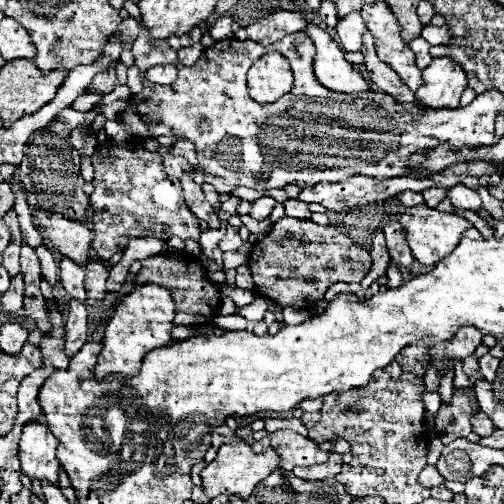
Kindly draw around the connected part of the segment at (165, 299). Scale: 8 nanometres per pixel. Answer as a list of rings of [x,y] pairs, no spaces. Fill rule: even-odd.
[[[160,284],[136,286],[134,292],[126,294],[118,302],[112,318],[108,320],[102,340],[102,352],[98,356],[98,364],[94,370],[96,380],[102,380],[110,374],[136,376],[142,368],[144,354],[170,344],[172,318],[174,318],[174,302],[164,286]]]

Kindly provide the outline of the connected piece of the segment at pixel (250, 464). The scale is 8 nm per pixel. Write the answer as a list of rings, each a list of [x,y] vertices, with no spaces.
[[[240,442],[240,444],[224,444],[218,450],[218,456],[214,462],[210,462],[202,472],[202,488],[206,492],[208,498],[216,498],[220,494],[226,496],[238,496],[242,500],[246,500],[254,486],[258,482],[262,482],[270,472],[274,472],[278,468],[278,458],[276,458],[276,450],[266,450],[264,454],[252,454],[252,448],[248,442]]]

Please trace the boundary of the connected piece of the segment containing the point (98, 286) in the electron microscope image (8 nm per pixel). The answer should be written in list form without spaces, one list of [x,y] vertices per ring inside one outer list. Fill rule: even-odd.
[[[90,260],[86,264],[86,282],[84,288],[88,292],[90,300],[104,300],[106,290],[106,278],[108,278],[108,266],[100,260]]]

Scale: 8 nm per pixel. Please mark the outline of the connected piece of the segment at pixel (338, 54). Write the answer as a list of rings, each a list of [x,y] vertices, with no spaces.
[[[308,24],[306,32],[316,46],[314,74],[322,86],[336,92],[368,92],[370,90],[370,84],[362,78],[360,72],[354,70],[350,62],[344,60],[344,52],[326,30],[318,28],[316,24]]]

